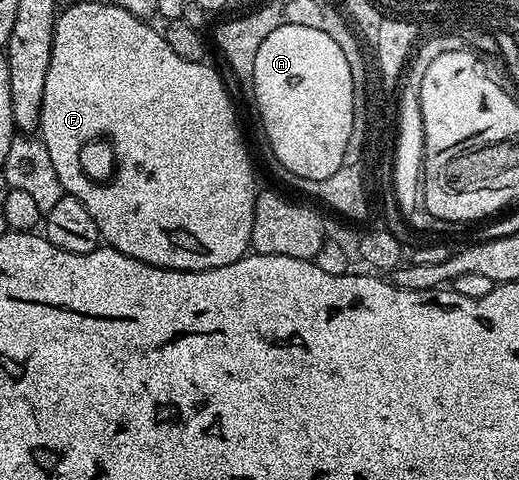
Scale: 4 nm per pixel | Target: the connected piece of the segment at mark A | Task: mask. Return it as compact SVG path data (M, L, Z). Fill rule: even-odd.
M299 24L275 28L275 32L271 32L263 44L259 44L259 52L255 52L251 93L261 113L264 141L288 171L307 180L327 180L327 176L343 169L343 152L351 139L355 109L353 89L355 83L347 56L343 56L343 48L339 48L332 34L324 28L307 28Z

